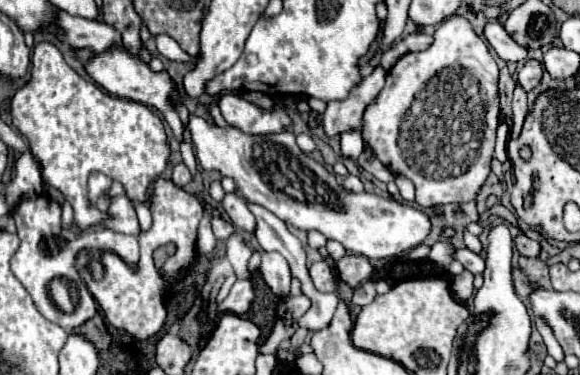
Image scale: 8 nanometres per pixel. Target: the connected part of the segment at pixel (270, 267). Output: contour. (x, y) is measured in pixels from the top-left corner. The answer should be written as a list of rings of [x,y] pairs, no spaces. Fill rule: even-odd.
[[[263,253],[261,263],[261,275],[265,283],[271,287],[271,291],[279,297],[289,295],[289,283],[291,283],[291,271],[283,255],[279,253]]]

